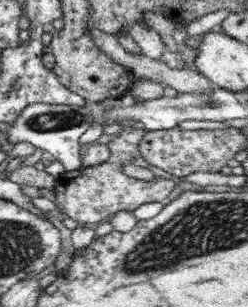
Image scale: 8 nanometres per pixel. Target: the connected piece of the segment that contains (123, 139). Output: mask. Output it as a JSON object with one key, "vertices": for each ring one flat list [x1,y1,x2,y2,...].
{"vertices":[[122,126,122,128,119,136,108,145,111,151,108,161,95,166,80,167,74,172,66,171,53,179,57,199,56,208,80,224,100,224,102,219,106,219,108,215,114,215,117,211,133,212,144,203,162,201,174,190,174,182,163,176,155,175,153,178,144,180,130,177,120,171,122,163,129,162,140,155,138,144,146,131,145,128,142,130,132,130,129,126]]}

